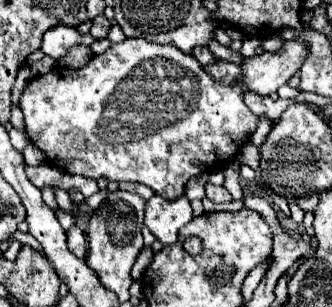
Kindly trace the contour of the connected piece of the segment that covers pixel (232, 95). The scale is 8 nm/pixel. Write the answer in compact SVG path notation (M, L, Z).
M124 38L112 44L104 54L94 56L84 68L72 70L64 66L52 68L48 74L38 74L24 88L20 96L20 108L24 112L26 134L34 146L42 152L56 152L52 164L84 178L128 180L140 182L154 190L154 194L176 200L184 194L184 186L192 176L224 168L238 150L250 142L258 128L258 116L244 104L244 90L256 94L272 94L296 74L306 58L308 50L290 40L280 52L262 52L258 56L244 58L242 72L236 76L234 86L214 82L208 72L190 56L178 48L152 44L146 40Z

